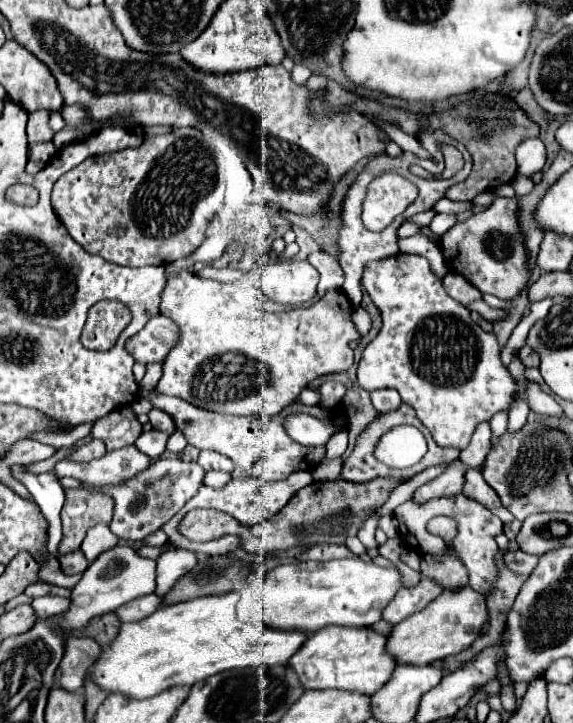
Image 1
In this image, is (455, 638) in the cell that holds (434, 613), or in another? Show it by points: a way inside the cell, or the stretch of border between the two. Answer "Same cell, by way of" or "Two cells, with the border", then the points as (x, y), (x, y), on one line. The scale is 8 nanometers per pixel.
Same cell, by way of (439, 632)

